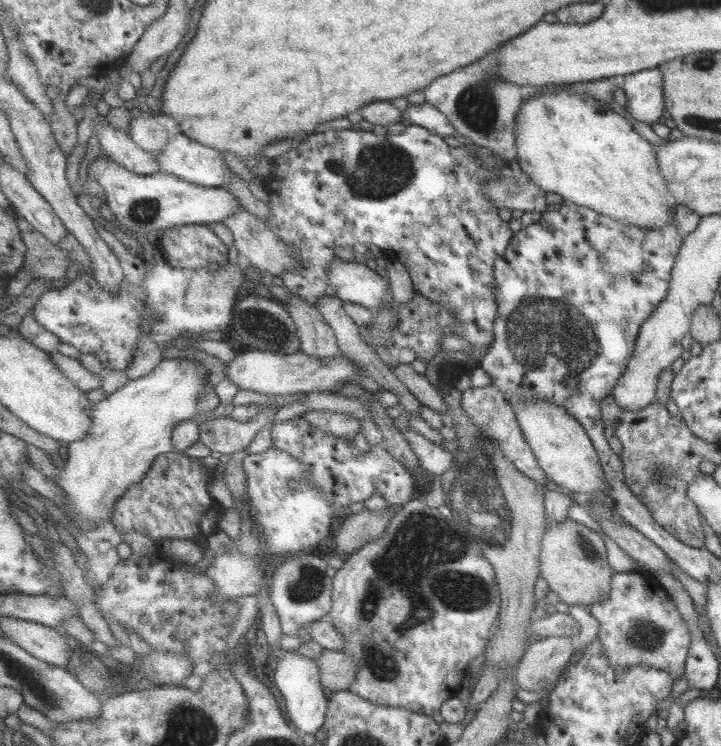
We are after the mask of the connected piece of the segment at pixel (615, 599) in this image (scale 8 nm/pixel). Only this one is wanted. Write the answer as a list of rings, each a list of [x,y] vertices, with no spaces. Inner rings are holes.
[[[633,571],[613,572],[609,586],[609,597],[588,608],[599,622],[596,636],[609,662],[621,666],[635,666],[645,662],[653,668],[669,672],[673,681],[676,681],[684,674],[683,664],[687,658],[691,635],[670,595],[652,574],[643,575]]]

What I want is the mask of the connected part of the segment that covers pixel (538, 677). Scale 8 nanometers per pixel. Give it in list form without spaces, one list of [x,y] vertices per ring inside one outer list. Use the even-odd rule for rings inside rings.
[[[571,636],[544,637],[535,641],[515,670],[517,685],[528,691],[551,690],[575,650],[575,640]]]

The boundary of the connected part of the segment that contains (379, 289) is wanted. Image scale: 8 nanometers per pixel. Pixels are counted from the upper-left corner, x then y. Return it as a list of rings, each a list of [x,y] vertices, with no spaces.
[[[337,259],[328,274],[336,289],[336,297],[375,312],[388,298],[389,290],[387,278],[381,278],[375,271],[367,264]]]

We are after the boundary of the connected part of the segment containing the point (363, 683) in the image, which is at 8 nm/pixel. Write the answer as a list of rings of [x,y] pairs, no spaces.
[[[419,495],[397,510],[391,525],[389,525],[382,538],[369,542],[364,548],[344,558],[344,564],[337,570],[333,584],[334,603],[332,612],[327,619],[331,620],[337,626],[337,630],[345,636],[347,645],[343,647],[342,651],[355,658],[355,662],[359,664],[357,681],[349,687],[349,690],[369,699],[371,702],[375,702],[377,706],[409,708],[409,710],[417,711],[419,714],[426,714],[430,717],[435,716],[438,712],[441,713],[445,702],[461,690],[463,680],[469,675],[471,660],[475,660],[479,654],[485,652],[488,648],[491,638],[491,636],[489,637],[491,626],[495,624],[495,620],[501,615],[503,598],[501,598],[501,589],[499,583],[497,583],[497,573],[493,563],[486,557],[482,542],[478,539],[478,536],[458,519],[445,518],[437,508],[429,506]]]

